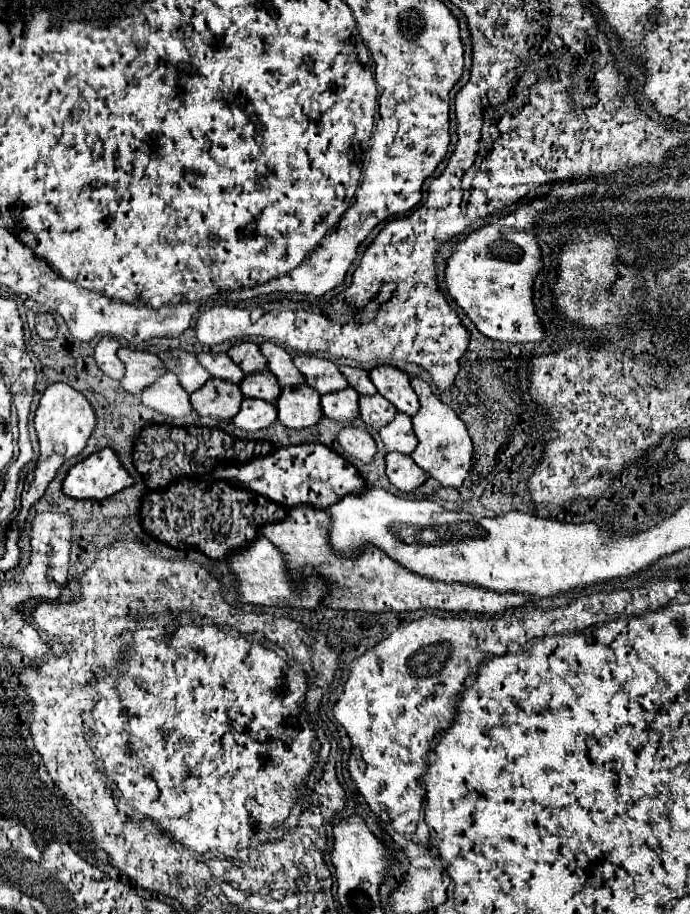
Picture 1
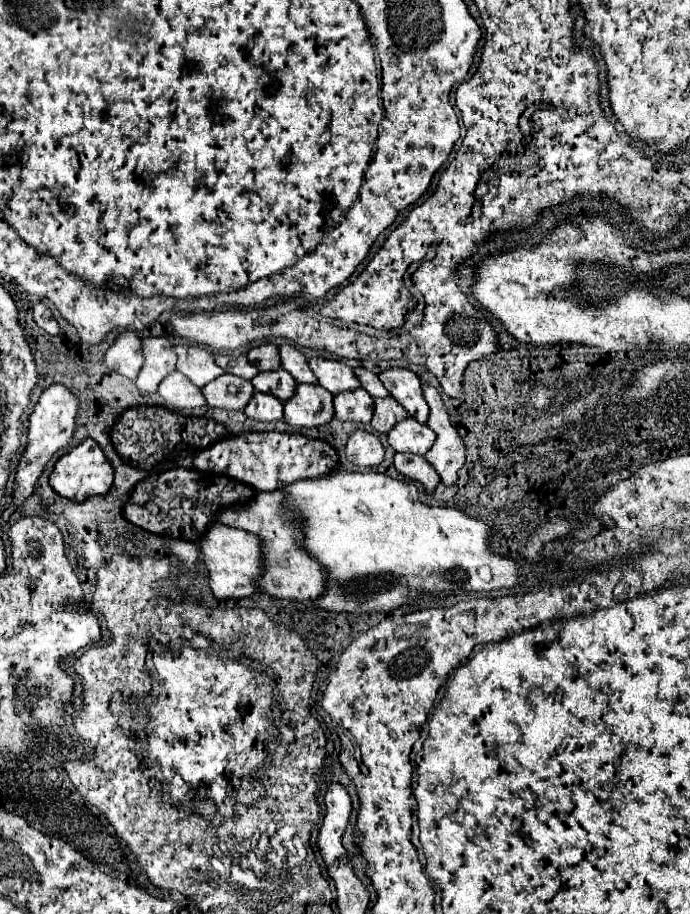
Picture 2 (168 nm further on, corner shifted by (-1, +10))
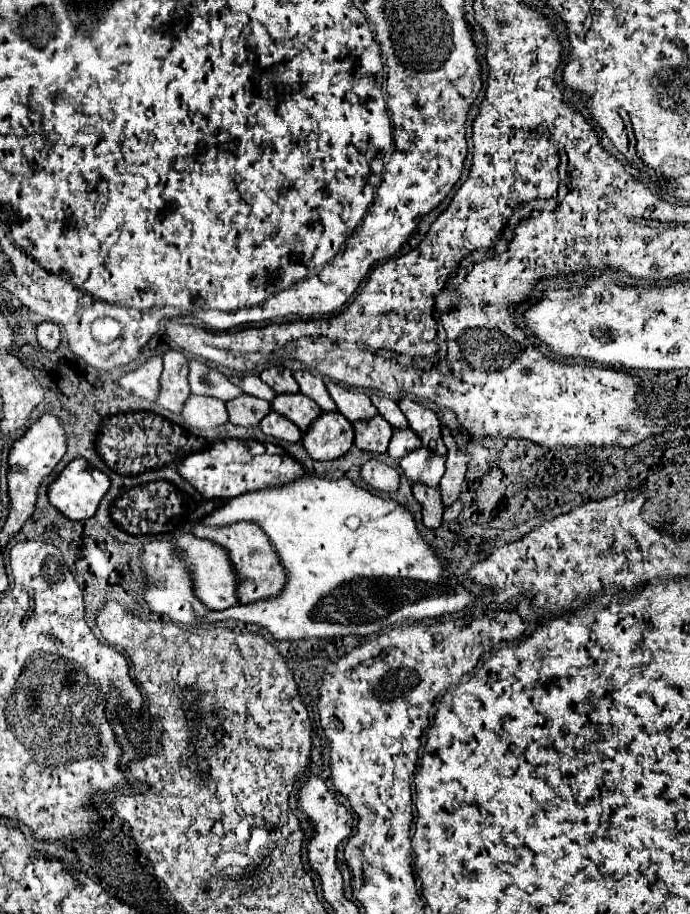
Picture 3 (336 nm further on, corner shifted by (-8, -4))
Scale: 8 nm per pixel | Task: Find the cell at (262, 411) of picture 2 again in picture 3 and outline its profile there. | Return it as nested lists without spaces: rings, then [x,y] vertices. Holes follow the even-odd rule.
[[[273,410],[259,422],[259,428],[277,440],[287,440],[287,442],[301,440],[301,430],[291,420],[287,420],[285,416],[281,416]]]

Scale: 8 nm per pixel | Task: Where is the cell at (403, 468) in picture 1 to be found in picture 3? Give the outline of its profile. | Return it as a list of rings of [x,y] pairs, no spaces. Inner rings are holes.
[[[417,482],[411,484],[411,488],[413,488],[413,496],[423,506],[423,524],[427,528],[437,528],[441,524],[441,516],[445,510],[439,490],[425,484],[417,484]]]

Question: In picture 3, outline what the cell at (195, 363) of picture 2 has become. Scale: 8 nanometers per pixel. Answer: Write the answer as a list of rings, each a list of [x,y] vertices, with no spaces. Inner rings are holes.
[[[197,360],[189,362],[189,386],[191,394],[211,396],[223,402],[241,394],[241,390],[235,384],[231,384],[217,368],[211,368]]]

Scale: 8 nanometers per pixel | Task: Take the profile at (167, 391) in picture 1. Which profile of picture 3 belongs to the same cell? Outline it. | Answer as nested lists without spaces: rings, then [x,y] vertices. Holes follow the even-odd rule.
[[[189,396],[181,416],[185,418],[185,422],[193,428],[201,428],[201,430],[209,430],[215,426],[221,426],[227,422],[227,410],[225,410],[225,402],[217,400],[217,398],[209,398],[209,396]]]

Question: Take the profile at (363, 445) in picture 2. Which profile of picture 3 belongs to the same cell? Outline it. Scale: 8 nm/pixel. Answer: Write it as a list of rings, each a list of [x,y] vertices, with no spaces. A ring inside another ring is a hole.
[[[371,458],[365,462],[365,466],[361,466],[361,478],[373,486],[375,490],[383,490],[383,492],[395,492],[399,488],[399,474],[395,468],[387,466],[385,462]]]

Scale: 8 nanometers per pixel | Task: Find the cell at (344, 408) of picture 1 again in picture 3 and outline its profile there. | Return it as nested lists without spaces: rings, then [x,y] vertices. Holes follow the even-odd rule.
[[[377,414],[377,418],[369,418],[369,422],[357,422],[355,428],[355,446],[369,452],[385,452],[391,440],[393,428],[385,418]]]

